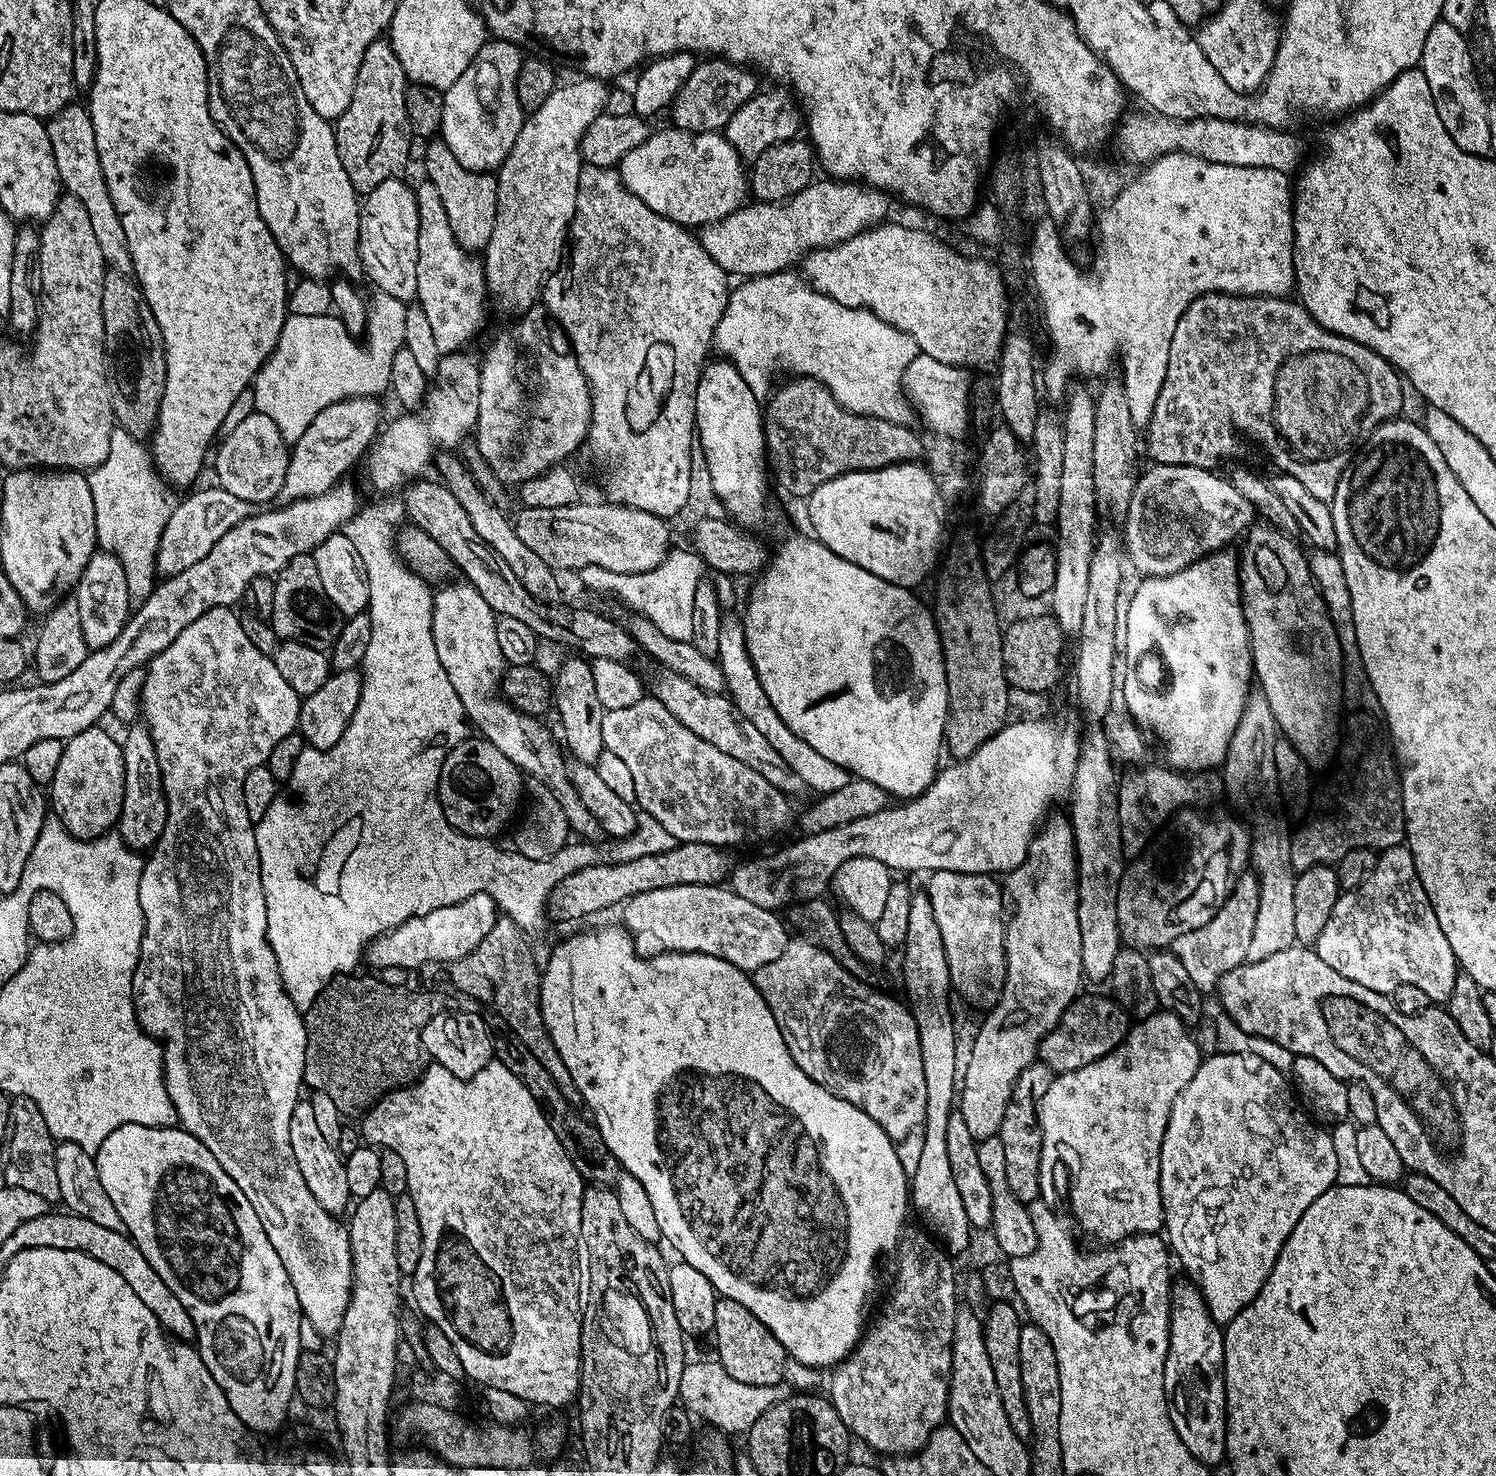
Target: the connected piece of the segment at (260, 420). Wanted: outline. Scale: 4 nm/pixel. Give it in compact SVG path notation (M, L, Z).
M255 410L249 412L249 416L242 417L227 429L228 437L224 441L219 441L220 449L218 444L214 452L216 476L220 479L217 480L219 487L230 490L234 498L242 498L253 506L264 506L279 497L286 482L290 446L282 438L278 426L274 426L274 418L266 418L266 414Z

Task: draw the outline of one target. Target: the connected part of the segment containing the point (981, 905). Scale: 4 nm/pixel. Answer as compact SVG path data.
M942 870L927 877L926 894L934 906L934 918L942 930L947 962L955 995L960 995L972 1008L995 1008L1006 982L1006 892L995 875L966 874Z

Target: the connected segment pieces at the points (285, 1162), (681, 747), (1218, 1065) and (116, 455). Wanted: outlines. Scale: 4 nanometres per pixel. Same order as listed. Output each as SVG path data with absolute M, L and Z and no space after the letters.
M231 607L211 608L206 614L202 614L202 618L194 618L194 622L190 622L190 626L186 626L186 630L182 630L182 634L178 634L178 638L174 638L174 642L170 642L170 646L166 646L166 650L162 650L153 660L148 661L146 671L143 673L144 685L141 686L140 692L138 688L138 708L144 711L142 716L143 723L148 725L150 730L150 738L154 742L154 754L158 754L158 766L162 770L162 786L166 794L166 802L168 803L168 817L166 818L166 830L161 834L160 840L156 843L156 847L151 849L150 855L144 860L144 869L142 870L142 878L138 886L138 902L142 902L142 914L144 915L144 930L140 933L140 957L138 958L138 966L134 970L134 982L132 983L132 1005L136 1011L136 1017L140 1023L140 1028L147 1034L153 1036L155 1040L160 1041L164 1049L164 1081L166 1082L166 1090L170 1094L170 1102L174 1102L174 1110L179 1127L185 1132L194 1134L194 1138L198 1138L198 1142L202 1142L202 1146L206 1146L206 1150L210 1150L210 1154L214 1154L214 1158L218 1162L218 1166L222 1166L222 1170L226 1170L226 1174L230 1174L230 1178L234 1178L234 1182L238 1182L238 1190L242 1190L242 1194L246 1194L246 1199L250 1201L250 1206L254 1206L254 1214L258 1214L258 1222L262 1222L262 1230L266 1230L266 1238L270 1238L270 1246L274 1246L274 1250L278 1250L278 1258L282 1258L282 1266L286 1266L286 1274L290 1274L290 1282L294 1286L294 1294L298 1294L298 1302L303 1319L306 1321L307 1327L318 1330L318 1334L322 1334L325 1338L335 1337L342 1326L342 1318L348 1309L348 1303L352 1297L352 1251L350 1250L350 1238L348 1237L348 1229L343 1223L339 1224L337 1217L331 1212L322 1210L322 1206L318 1206L318 1202L314 1199L314 1194L310 1194L310 1186L306 1186L306 1178L302 1178L302 1170L298 1170L298 1162L294 1162L294 1150L290 1150L290 1114L294 1114L294 1106L302 1098L302 1085L304 1084L304 1063L306 1062L306 1030L304 1029L304 1018L301 1009L297 1008L296 1003L288 997L287 990L284 989L284 983L280 977L278 970L278 962L274 958L274 950L268 941L268 927L266 926L266 898L262 890L262 874L260 873L260 859L258 858L258 839L257 829L254 822L246 814L246 806L244 805L244 783L246 782L246 774L250 774L250 770L262 768L267 765L271 751L278 742L286 738L288 735L297 731L300 723L300 702L301 696L294 691L286 678L282 678L282 674L278 671L278 666L274 666L272 657L262 654L262 650L255 648L250 643L250 638L246 638L246 630L242 630L242 622L237 613L232 613Z
M654 698L639 700L634 702L634 706L625 706L622 710L605 712L602 718L602 742L610 754L618 754L618 758L622 758L622 762L626 762L626 767L630 769L630 775L634 777L635 803L639 811L650 814L650 818L658 818L658 822L662 822L664 829L670 830L670 834L677 842L708 843L721 850L731 850L730 848L735 844L760 844L763 840L772 840L779 832L787 830L788 823L793 823L794 812L792 814L792 808L788 805L791 804L789 797L774 786L770 786L770 782L766 782L766 778L762 778L758 770L750 770L750 766L742 766L738 758L730 758L730 754L722 754L718 746L710 746L710 742L702 742L702 738L698 738L694 730L686 730L686 726L682 726L682 722L678 722L678 718L674 718L674 714L670 714L670 710L666 710L666 706L662 706L662 702Z
M1217 1051L1217 1056L1201 1059L1194 1078L1178 1094L1174 1106L1170 1112L1170 1122L1166 1126L1166 1134L1162 1138L1162 1154L1160 1155L1160 1193L1162 1194L1162 1206L1164 1207L1164 1227L1167 1243L1171 1251L1180 1255L1184 1268L1189 1277L1194 1281L1200 1293L1204 1296L1206 1306L1216 1323L1227 1326L1248 1303L1262 1290L1264 1283L1268 1281L1270 1270L1274 1270L1274 1262L1294 1226L1298 1226L1298 1218L1310 1210L1314 1198L1322 1198L1326 1190L1330 1190L1336 1184L1338 1174L1338 1158L1334 1154L1334 1142L1331 1131L1321 1126L1305 1109L1285 1073L1279 1072L1270 1062L1258 1058L1249 1052L1225 1052Z
M113 427L106 458L87 473L90 494L94 494L96 543L122 562L122 570L126 570L126 590L136 602L143 602L156 589L158 542L174 507L173 489L156 471L151 451L140 444L143 443L124 428Z

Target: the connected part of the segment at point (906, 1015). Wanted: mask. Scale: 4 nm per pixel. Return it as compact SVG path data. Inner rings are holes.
M789 939L788 945L774 962L768 962L766 966L762 966L750 976L753 983L756 984L756 989L762 994L762 998L766 998L766 1006L770 1006L770 1014L774 1014L774 1022L778 1022L778 1030L782 1030L782 1038L786 1042L794 1062L798 1062L800 1069L811 1080L822 1085L827 1092L833 1092L838 1098L858 1106L858 1110L870 1114L870 1118L874 1118L874 1122L878 1122L878 1126L882 1126L882 1130L886 1130L886 1134L893 1142L907 1140L923 1125L926 1114L926 1073L922 1070L922 1046L918 1042L918 1026L916 1019L912 1017L909 1005L904 1002L899 1004L894 997L887 996L884 992L875 992L870 985L864 984L868 982L844 969L826 949L812 943L811 939L800 939L804 940Z

